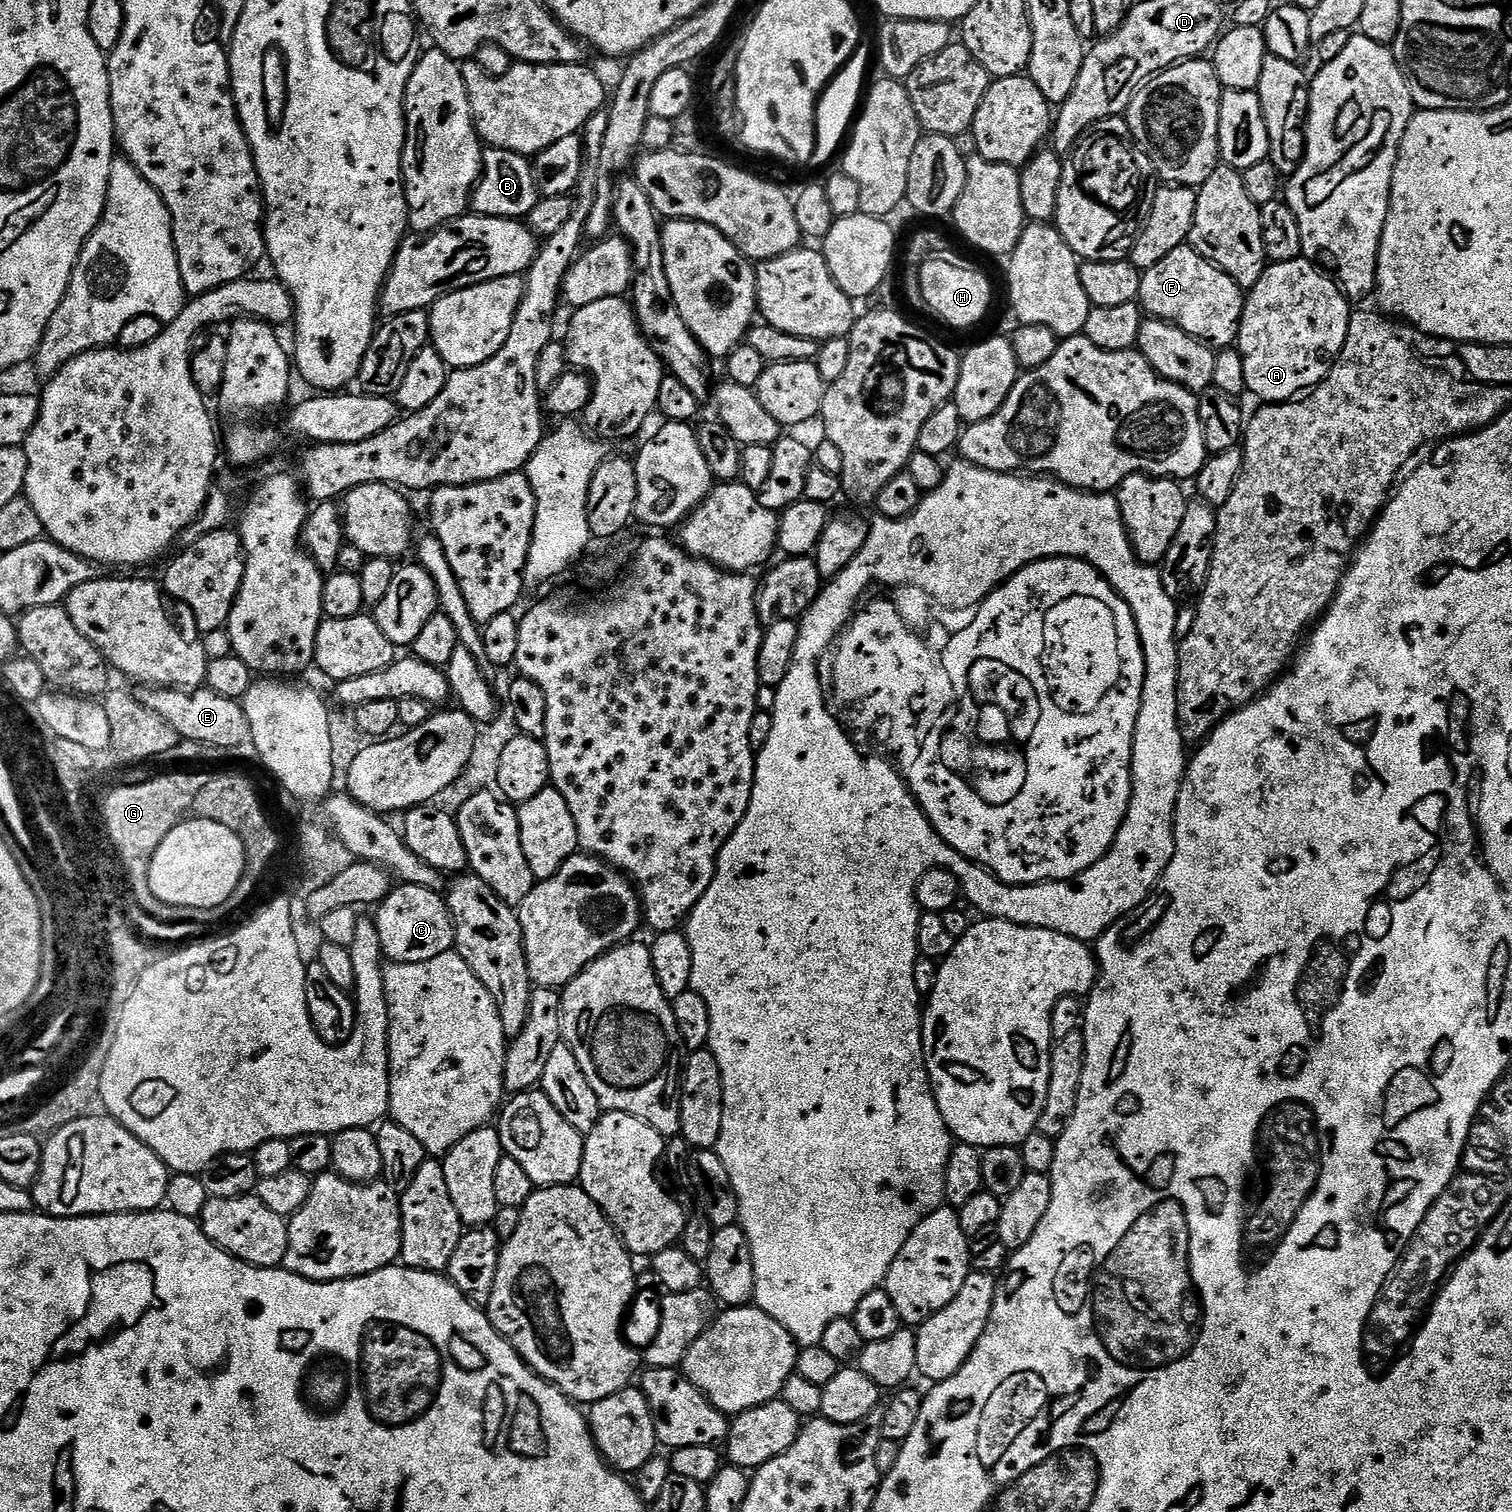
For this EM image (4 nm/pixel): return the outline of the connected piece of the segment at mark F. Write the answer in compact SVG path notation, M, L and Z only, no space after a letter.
M1190 246L1170 250L1170 254L1162 258L1162 262L1143 269L1140 278L1138 303L1149 317L1165 320L1186 330L1186 334L1198 338L1213 350L1230 348L1237 343L1245 299L1245 289L1238 287L1234 278L1226 275L1217 264L1212 264L1206 258L1202 258L1202 254L1198 254Z

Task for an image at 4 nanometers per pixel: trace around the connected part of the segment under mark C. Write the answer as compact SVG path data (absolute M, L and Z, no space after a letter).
M400 884L393 887L375 909L374 919L380 951L394 964L430 962L430 958L438 958L438 954L453 951L456 943L456 928L452 925L445 897L422 886Z

